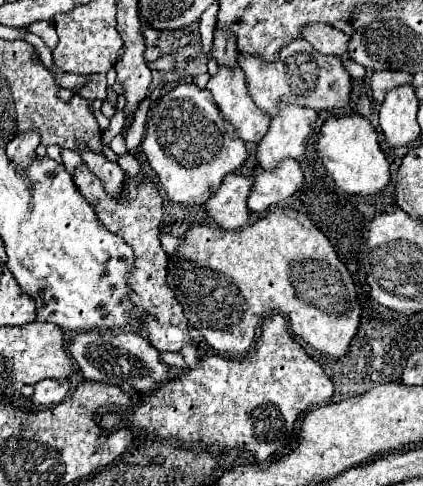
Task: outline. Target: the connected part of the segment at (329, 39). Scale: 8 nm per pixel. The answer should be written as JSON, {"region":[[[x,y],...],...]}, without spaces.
{"region":[[[311,24],[311,28],[305,28],[303,36],[317,52],[321,54],[333,54],[333,56],[343,56],[347,52],[347,42],[349,36],[335,30],[329,24]]]}

